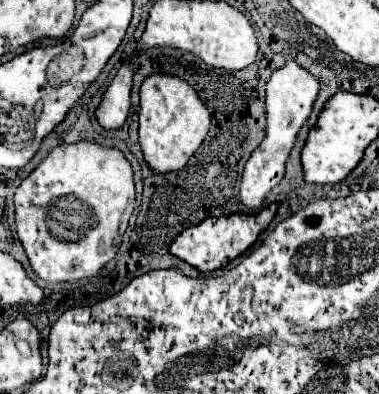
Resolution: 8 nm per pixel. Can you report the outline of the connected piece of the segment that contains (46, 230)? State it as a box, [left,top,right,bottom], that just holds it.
[16,142,134,282]

